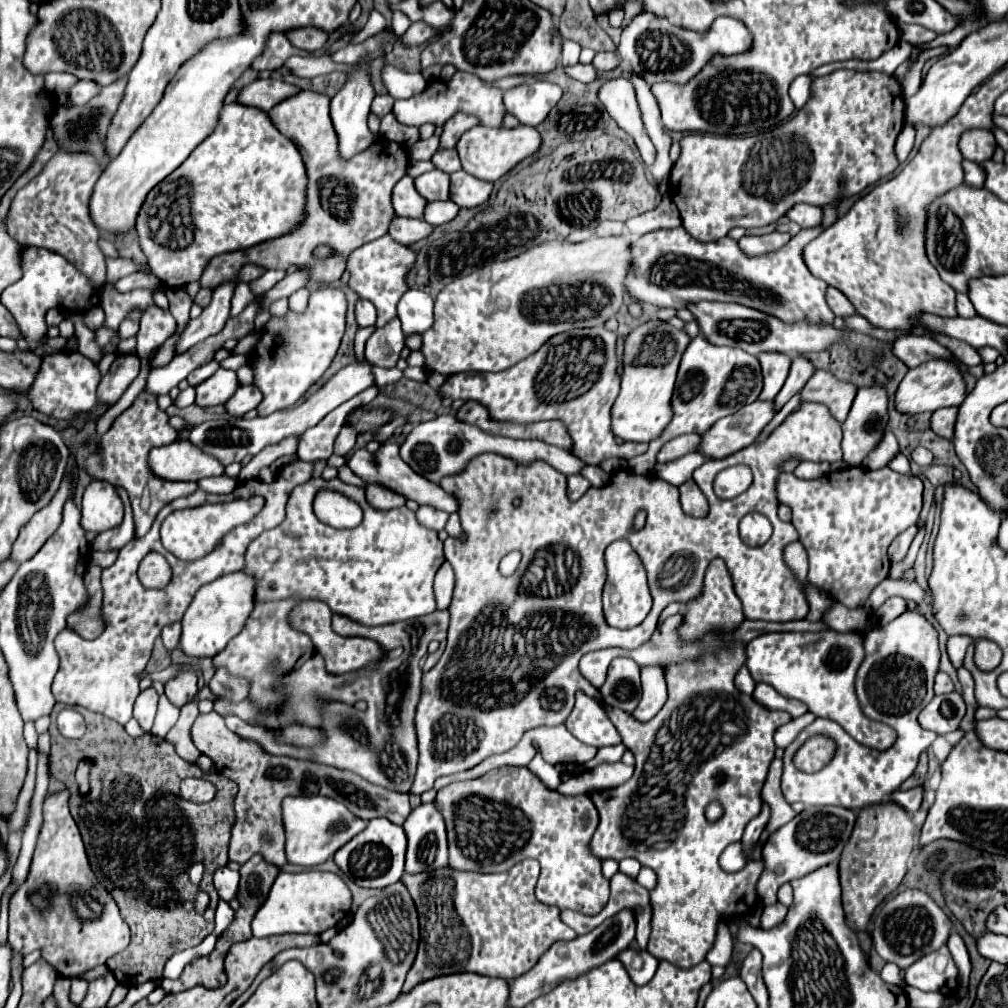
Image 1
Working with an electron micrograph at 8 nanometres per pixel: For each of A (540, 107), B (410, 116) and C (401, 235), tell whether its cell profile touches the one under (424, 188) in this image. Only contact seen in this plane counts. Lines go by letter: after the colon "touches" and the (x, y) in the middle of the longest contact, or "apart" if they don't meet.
A: apart
B: apart
C: apart

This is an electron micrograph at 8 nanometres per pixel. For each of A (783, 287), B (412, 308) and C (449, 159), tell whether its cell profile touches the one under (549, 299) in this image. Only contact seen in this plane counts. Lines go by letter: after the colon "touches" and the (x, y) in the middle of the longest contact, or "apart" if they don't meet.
A: touches (631, 268)
B: touches (433, 317)
C: apart

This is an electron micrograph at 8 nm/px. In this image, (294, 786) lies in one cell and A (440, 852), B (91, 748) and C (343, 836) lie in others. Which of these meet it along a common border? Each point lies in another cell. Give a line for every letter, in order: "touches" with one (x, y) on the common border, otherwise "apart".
A: touches (406, 817)
B: touches (233, 808)
C: touches (312, 795)

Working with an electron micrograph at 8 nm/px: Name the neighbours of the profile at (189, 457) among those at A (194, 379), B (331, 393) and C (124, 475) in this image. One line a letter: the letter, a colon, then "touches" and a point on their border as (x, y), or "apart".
A: apart
B: touches (204, 451)
C: touches (161, 476)

